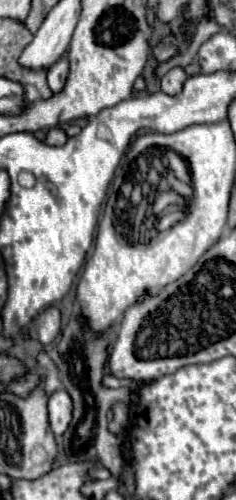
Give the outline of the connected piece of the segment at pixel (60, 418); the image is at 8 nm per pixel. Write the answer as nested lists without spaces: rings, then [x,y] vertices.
[[[59,388],[49,396],[49,422],[51,422],[51,430],[55,436],[61,436],[71,422],[71,412],[73,412],[73,404],[71,404],[71,396]]]

